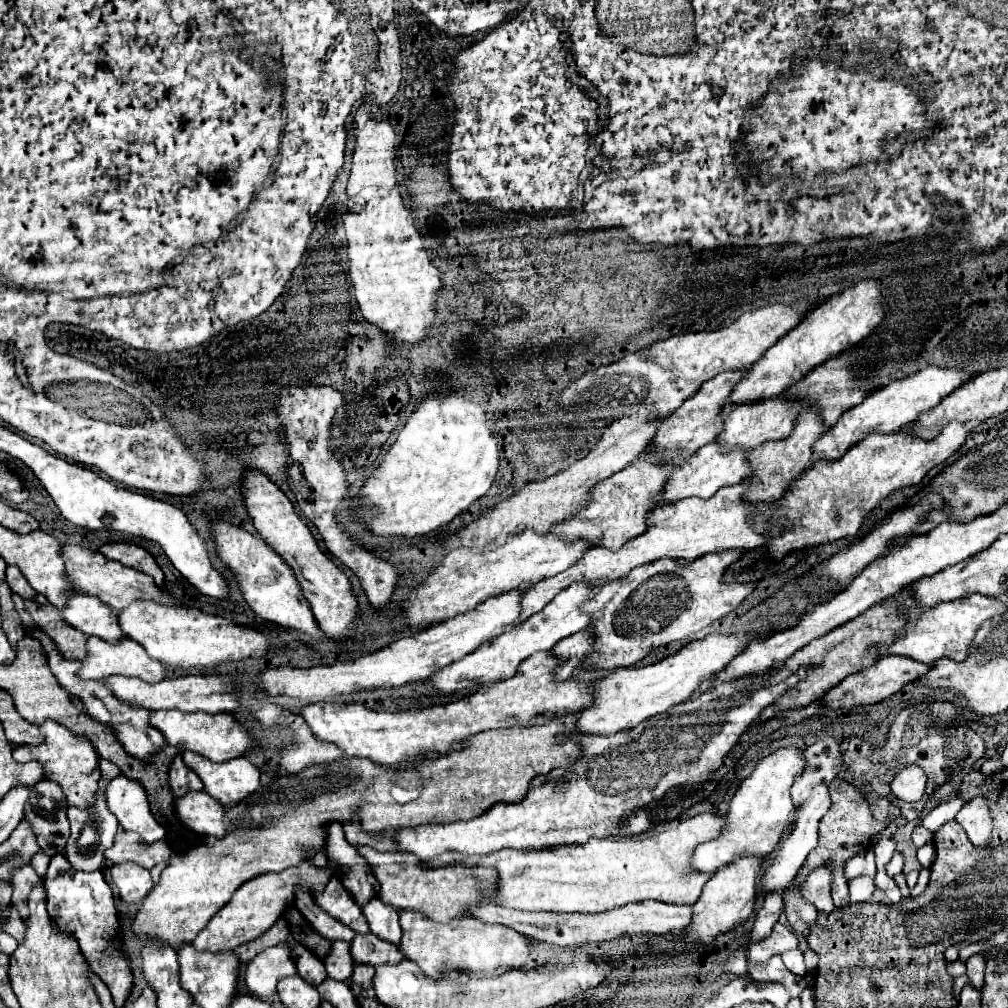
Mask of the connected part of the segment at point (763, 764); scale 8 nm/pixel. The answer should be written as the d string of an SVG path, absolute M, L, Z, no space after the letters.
M784 748L784 750L774 752L772 756L762 758L756 770L742 782L742 786L734 794L728 814L726 814L726 824L720 836L696 846L692 860L690 860L690 870L712 874L718 868L728 866L730 862L738 858L756 856L762 860L764 856L774 852L784 830L792 826L796 808L790 798L790 788L792 788L794 778L802 770L804 770L804 758L798 748Z

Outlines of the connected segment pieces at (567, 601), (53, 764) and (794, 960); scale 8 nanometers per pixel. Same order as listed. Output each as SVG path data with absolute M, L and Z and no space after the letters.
M582 582L568 586L550 604L546 604L544 610L540 610L538 614L528 618L528 622L512 626L508 632L500 634L500 638L494 638L492 642L476 648L472 654L466 654L462 660L456 660L450 666L446 666L444 670L438 670L430 678L422 680L422 684L438 690L442 694L452 694L456 690L464 690L474 684L482 686L482 684L498 682L504 678L512 678L512 674L516 674L516 668L522 660L526 660L534 652L550 652L558 640L572 636L590 624L588 616L580 610L580 606L598 590L600 590L598 586L594 588L592 584L582 584Z
M56 722L40 724L40 730L46 734L46 742L40 746L14 746L14 760L20 764L40 762L46 772L46 780L52 780L62 786L62 792L64 792L70 806L76 806L82 810L92 806L96 802L98 782L102 778L100 754L96 752L96 748L92 748L88 738L78 736L76 732L64 728Z
M796 948L796 950L788 950L782 954L782 960L786 964L786 968L796 974L796 976L804 976L808 970L806 970L806 964L804 964L804 958L802 958L802 952Z

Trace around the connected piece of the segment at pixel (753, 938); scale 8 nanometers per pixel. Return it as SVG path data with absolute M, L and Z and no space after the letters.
M784 890L766 896L762 908L754 916L754 926L752 926L752 932L750 932L750 940L748 942L758 942L762 938L768 938L768 934L772 932L772 926L776 924L778 916L784 910L784 898L782 896L784 896Z

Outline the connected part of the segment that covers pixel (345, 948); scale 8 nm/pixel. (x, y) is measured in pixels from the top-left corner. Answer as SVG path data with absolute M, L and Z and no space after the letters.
M338 940L336 944L332 944L332 954L328 954L328 958L324 960L326 972L332 980L338 982L348 982L354 970L354 962L350 956L350 944Z

